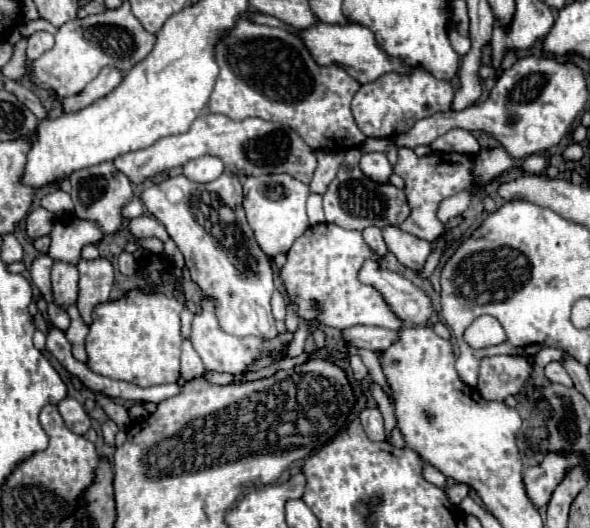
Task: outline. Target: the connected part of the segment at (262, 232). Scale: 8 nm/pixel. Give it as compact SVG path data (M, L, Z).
M261 175L261 177L247 177L243 183L245 199L243 209L247 213L247 221L255 233L259 247L275 257L277 253L287 253L291 243L309 229L307 213L305 213L305 199L309 195L309 187L297 181L291 175Z

